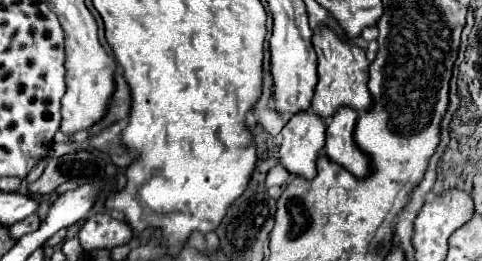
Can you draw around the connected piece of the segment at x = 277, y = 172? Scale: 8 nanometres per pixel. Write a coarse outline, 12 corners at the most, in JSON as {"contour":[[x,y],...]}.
{"contour":[[274,166],[266,176],[266,186],[288,182],[282,166]]}

